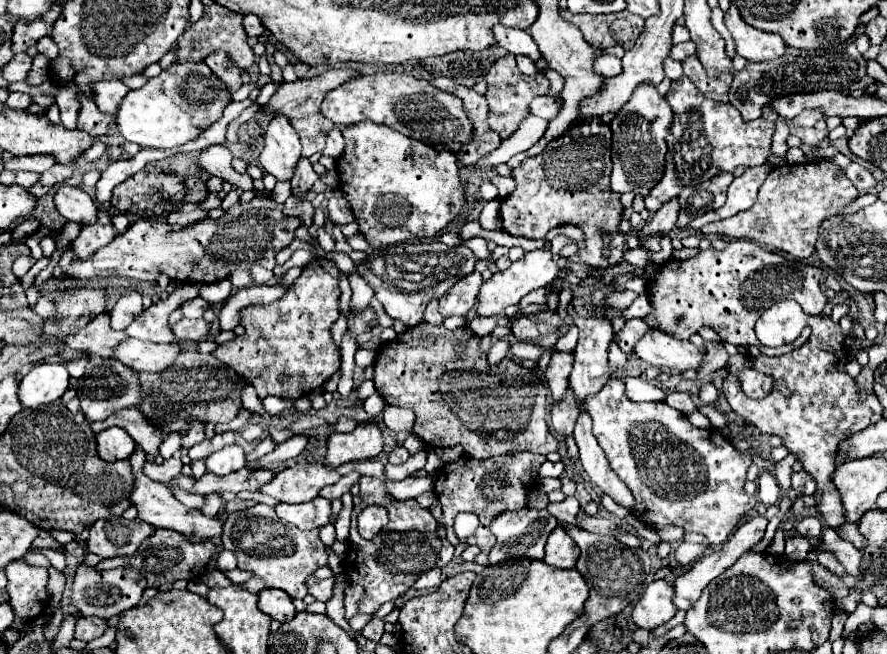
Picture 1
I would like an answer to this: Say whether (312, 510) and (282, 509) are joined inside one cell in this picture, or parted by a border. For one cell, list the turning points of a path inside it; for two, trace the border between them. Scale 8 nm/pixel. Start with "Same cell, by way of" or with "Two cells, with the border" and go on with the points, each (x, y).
Same cell, by way of (297, 516)

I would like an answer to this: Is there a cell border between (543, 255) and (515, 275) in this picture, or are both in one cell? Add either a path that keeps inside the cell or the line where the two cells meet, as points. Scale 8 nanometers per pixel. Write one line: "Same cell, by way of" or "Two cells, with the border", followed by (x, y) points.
Same cell, by way of (529, 269)

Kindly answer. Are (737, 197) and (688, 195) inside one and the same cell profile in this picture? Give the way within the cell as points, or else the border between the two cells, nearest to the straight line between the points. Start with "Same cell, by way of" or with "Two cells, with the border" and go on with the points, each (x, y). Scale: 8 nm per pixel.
Two cells, with the border (689, 229), (690, 222), (695, 217), (705, 214), (707, 211), (720, 209), (726, 203), (729, 185), (731, 185), (731, 183), (736, 178)

